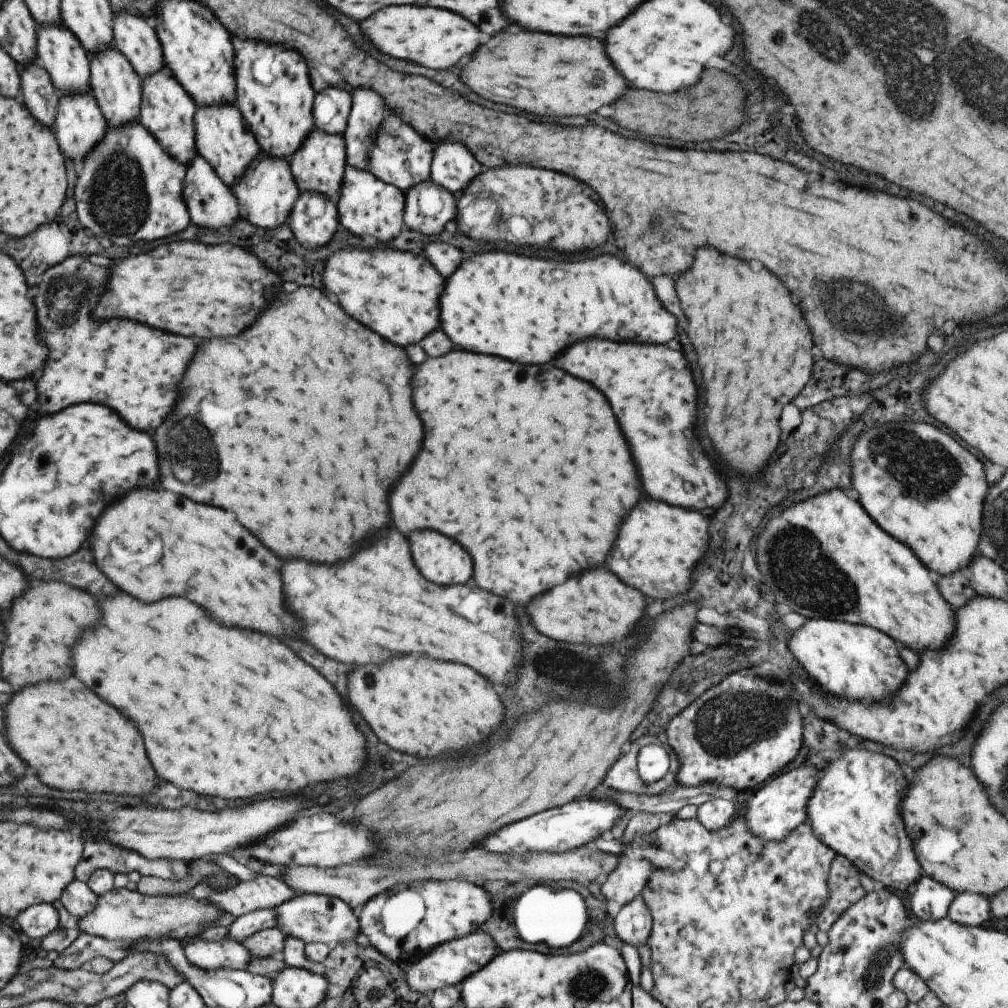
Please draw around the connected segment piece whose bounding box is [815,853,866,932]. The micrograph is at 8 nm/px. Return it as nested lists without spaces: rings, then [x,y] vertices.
[[[835,853],[830,864],[829,901],[815,918],[819,930],[828,932],[840,915],[856,904],[865,894],[857,868],[843,855]]]

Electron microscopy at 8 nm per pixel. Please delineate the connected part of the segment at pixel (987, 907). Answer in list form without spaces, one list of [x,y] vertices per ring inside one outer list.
[[[960,893],[949,906],[947,918],[965,927],[982,927],[992,918],[991,902],[984,895]]]

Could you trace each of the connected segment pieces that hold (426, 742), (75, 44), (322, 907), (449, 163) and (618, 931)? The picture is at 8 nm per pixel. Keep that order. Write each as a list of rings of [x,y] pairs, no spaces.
[[[392,658],[382,666],[360,666],[350,672],[348,680],[350,704],[362,714],[372,726],[376,736],[394,750],[408,752],[422,758],[434,758],[446,752],[456,752],[484,742],[494,730],[501,726],[504,706],[492,684],[460,664],[444,664],[430,658]]]
[[[50,25],[37,28],[37,58],[35,62],[48,72],[52,84],[60,96],[85,95],[91,92],[90,56],[82,48],[80,41],[62,25]]]
[[[294,895],[289,901],[275,908],[276,927],[288,937],[294,937],[305,943],[323,942],[335,946],[346,939],[358,940],[359,919],[356,918],[347,902],[328,895]]]
[[[440,142],[433,154],[430,179],[458,196],[472,179],[488,169],[462,143]]]
[[[638,895],[613,920],[616,938],[634,948],[647,944],[653,925],[650,910],[643,902],[643,896]]]

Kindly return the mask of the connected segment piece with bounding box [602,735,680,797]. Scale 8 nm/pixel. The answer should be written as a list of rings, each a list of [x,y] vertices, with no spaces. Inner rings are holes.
[[[644,735],[635,741],[628,742],[627,748],[618,757],[618,760],[610,767],[604,777],[602,785],[615,791],[624,791],[653,797],[663,793],[672,792],[678,787],[677,772],[680,770],[679,758],[670,745],[666,745],[666,752],[670,755],[669,769],[666,775],[653,783],[645,783],[637,769],[637,756],[643,746],[662,746],[656,736]]]

